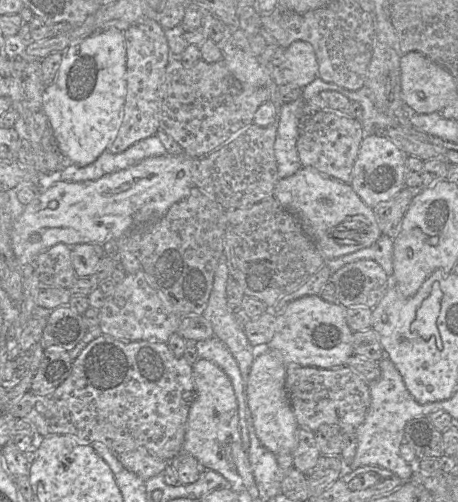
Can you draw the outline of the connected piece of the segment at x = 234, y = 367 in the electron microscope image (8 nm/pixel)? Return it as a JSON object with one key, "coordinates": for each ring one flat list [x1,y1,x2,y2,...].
{"coordinates":[[213,337,207,340,196,342,197,353,200,358,210,360,217,364,230,378,236,399,238,402,238,414,242,445,247,452,249,448,249,433,246,421,246,395,244,379,239,365,228,348,218,338]]}

